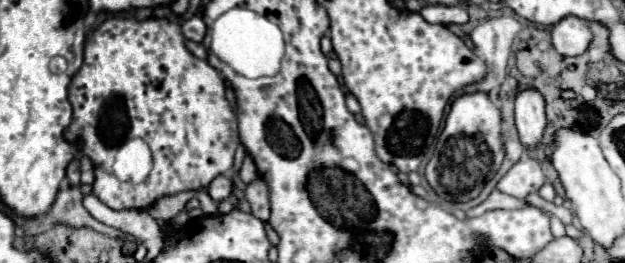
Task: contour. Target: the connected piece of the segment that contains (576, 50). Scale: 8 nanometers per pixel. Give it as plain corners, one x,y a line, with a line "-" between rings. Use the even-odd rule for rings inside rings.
568,16
552,28
552,44
562,56
580,56
588,50
592,32
586,20

